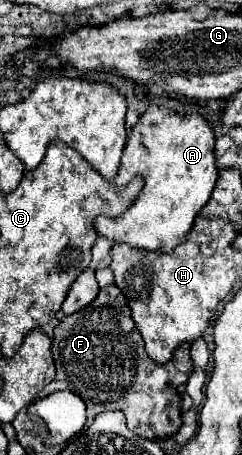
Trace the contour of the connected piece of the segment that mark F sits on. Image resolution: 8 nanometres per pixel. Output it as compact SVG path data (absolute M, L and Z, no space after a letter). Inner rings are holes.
M107 285L105 289L99 291L99 295L85 307L79 309L77 313L65 315L59 325L53 331L53 343L51 343L51 353L55 361L55 379L39 393L39 397L47 397L55 391L71 391L77 393L85 405L87 405L87 421L91 423L97 413L103 411L123 411L127 425L137 425L133 431L139 437L145 439L165 439L173 437L179 427L181 427L181 397L177 393L177 385L185 383L189 379L189 373L193 371L193 361L189 355L189 345L181 343L177 351L173 353L173 359L167 361L165 365L157 365L151 361L145 353L145 343L131 319L131 309L127 305L125 295L117 285Z

